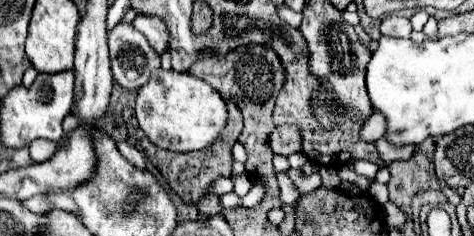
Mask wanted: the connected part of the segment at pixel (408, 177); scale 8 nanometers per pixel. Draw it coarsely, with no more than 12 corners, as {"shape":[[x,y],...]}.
{"shape":[[425,140],[413,158],[395,161],[389,200],[405,203],[423,190],[423,178],[435,178],[435,142]]}

